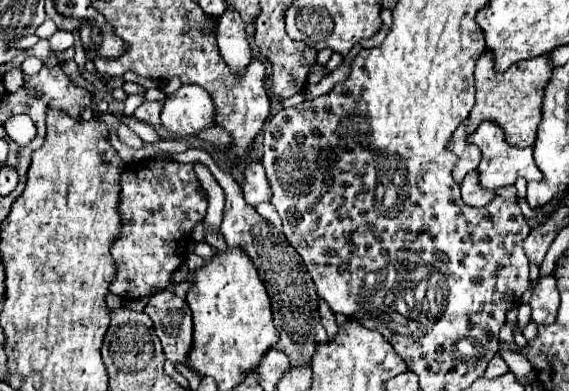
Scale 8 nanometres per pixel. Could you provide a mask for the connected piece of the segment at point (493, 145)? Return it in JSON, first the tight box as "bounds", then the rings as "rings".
{"bounds":[469,122,543,190],"rings":[[[483,122],[479,128],[469,136],[469,144],[475,144],[481,150],[481,164],[477,168],[479,172],[479,184],[487,190],[495,190],[501,186],[515,184],[517,178],[525,178],[527,182],[531,180],[541,180],[543,174],[535,166],[533,160],[533,148],[515,148],[505,142],[503,130],[495,122]]]}

